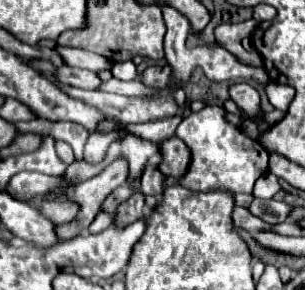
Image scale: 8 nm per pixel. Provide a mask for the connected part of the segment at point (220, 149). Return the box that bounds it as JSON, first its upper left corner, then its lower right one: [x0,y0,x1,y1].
[175,105,269,193]

